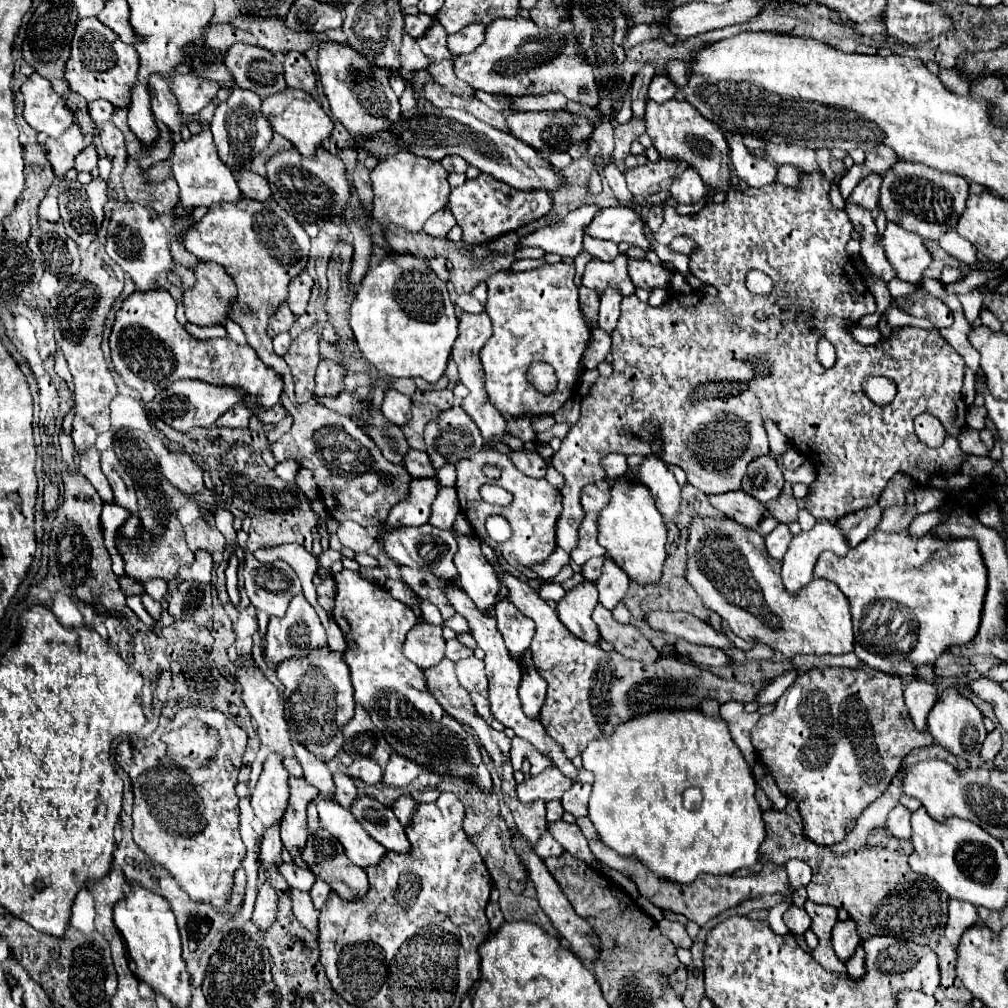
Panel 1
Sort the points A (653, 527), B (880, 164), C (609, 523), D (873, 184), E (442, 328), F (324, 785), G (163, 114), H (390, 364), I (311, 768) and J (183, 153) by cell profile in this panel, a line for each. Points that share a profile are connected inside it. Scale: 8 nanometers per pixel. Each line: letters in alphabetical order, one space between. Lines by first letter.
A C
B
D
E H
F I
G
J

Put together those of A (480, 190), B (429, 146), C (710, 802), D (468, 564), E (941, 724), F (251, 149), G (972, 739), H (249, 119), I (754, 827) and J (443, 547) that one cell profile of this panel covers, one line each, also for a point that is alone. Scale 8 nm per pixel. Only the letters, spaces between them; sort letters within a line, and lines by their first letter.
A
B
C I
D
E G
F H
J

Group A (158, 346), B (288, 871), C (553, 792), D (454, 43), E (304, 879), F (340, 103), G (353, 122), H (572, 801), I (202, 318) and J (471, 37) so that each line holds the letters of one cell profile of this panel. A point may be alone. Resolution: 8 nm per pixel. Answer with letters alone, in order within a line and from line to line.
A
B E
C
D J
F G
H
I

